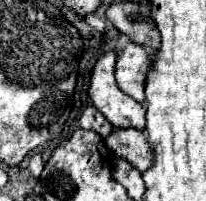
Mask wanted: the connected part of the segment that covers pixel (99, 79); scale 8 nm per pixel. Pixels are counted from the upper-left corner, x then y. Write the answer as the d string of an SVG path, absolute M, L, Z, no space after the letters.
M115 51L99 57L93 73L89 99L107 117L107 121L117 129L145 129L145 107L133 97L125 95L115 81Z

